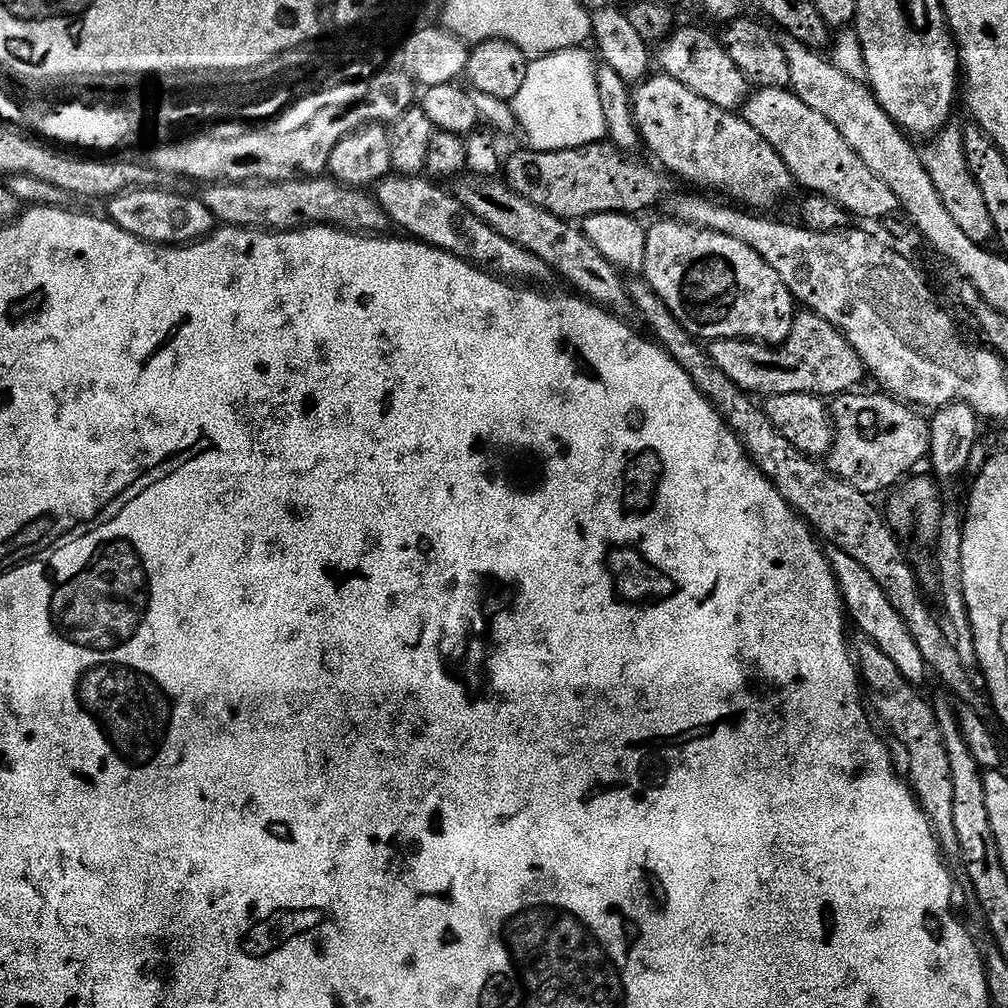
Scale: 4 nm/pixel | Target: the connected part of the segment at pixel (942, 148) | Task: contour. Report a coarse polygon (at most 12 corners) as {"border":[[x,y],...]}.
{"border":[[961,128],[920,152],[946,209],[979,242],[994,232]]}

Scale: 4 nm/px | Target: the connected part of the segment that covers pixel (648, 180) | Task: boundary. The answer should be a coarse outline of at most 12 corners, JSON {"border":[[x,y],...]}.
{"border":[[610,142],[506,160],[512,187],[569,222],[670,192]]}

